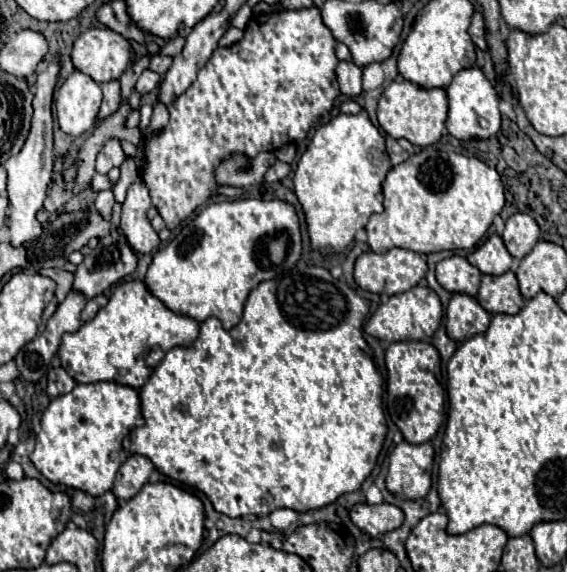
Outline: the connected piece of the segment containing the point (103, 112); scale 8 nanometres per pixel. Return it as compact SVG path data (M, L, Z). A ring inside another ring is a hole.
M117 80L101 84L101 90L103 90L103 104L99 110L99 120L103 122L105 118L109 118L111 114L117 112L119 102L121 102L121 94L119 94L119 82Z

